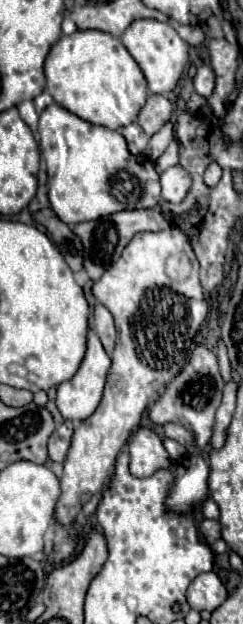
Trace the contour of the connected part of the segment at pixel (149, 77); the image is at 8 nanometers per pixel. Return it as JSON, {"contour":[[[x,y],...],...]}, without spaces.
{"contour":[[[135,20],[121,36],[121,42],[123,46],[129,50],[129,54],[135,58],[135,62],[139,64],[145,80],[147,80],[147,86],[149,86],[149,92],[153,94],[165,94],[165,92],[171,92],[185,66],[187,66],[187,60],[189,60],[189,46],[187,42],[177,34],[177,30],[173,28],[173,24],[169,22],[159,22],[159,20]]]}

